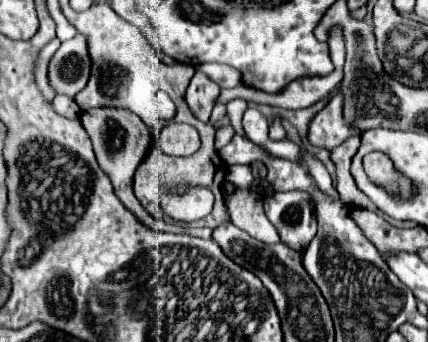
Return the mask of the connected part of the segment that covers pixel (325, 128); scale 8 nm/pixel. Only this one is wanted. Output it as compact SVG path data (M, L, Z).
M336 94L310 122L308 140L316 147L332 150L350 136L350 130L352 126L342 120L342 96Z

